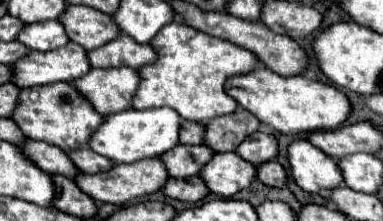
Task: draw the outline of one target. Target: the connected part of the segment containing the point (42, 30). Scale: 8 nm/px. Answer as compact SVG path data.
M58 19L54 21L42 21L42 23L30 23L20 29L16 35L16 41L26 45L32 51L52 51L62 45L66 45L70 39Z

